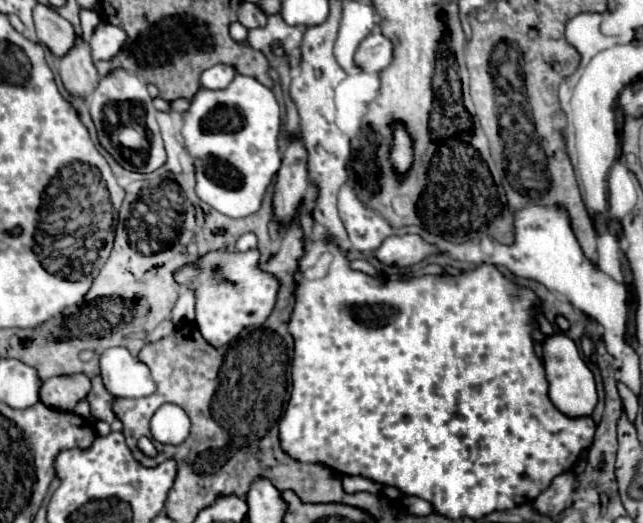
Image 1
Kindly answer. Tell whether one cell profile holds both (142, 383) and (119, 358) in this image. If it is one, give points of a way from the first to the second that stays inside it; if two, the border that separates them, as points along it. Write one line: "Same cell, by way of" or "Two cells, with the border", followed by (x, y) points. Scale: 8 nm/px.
Same cell, by way of (124, 373)

